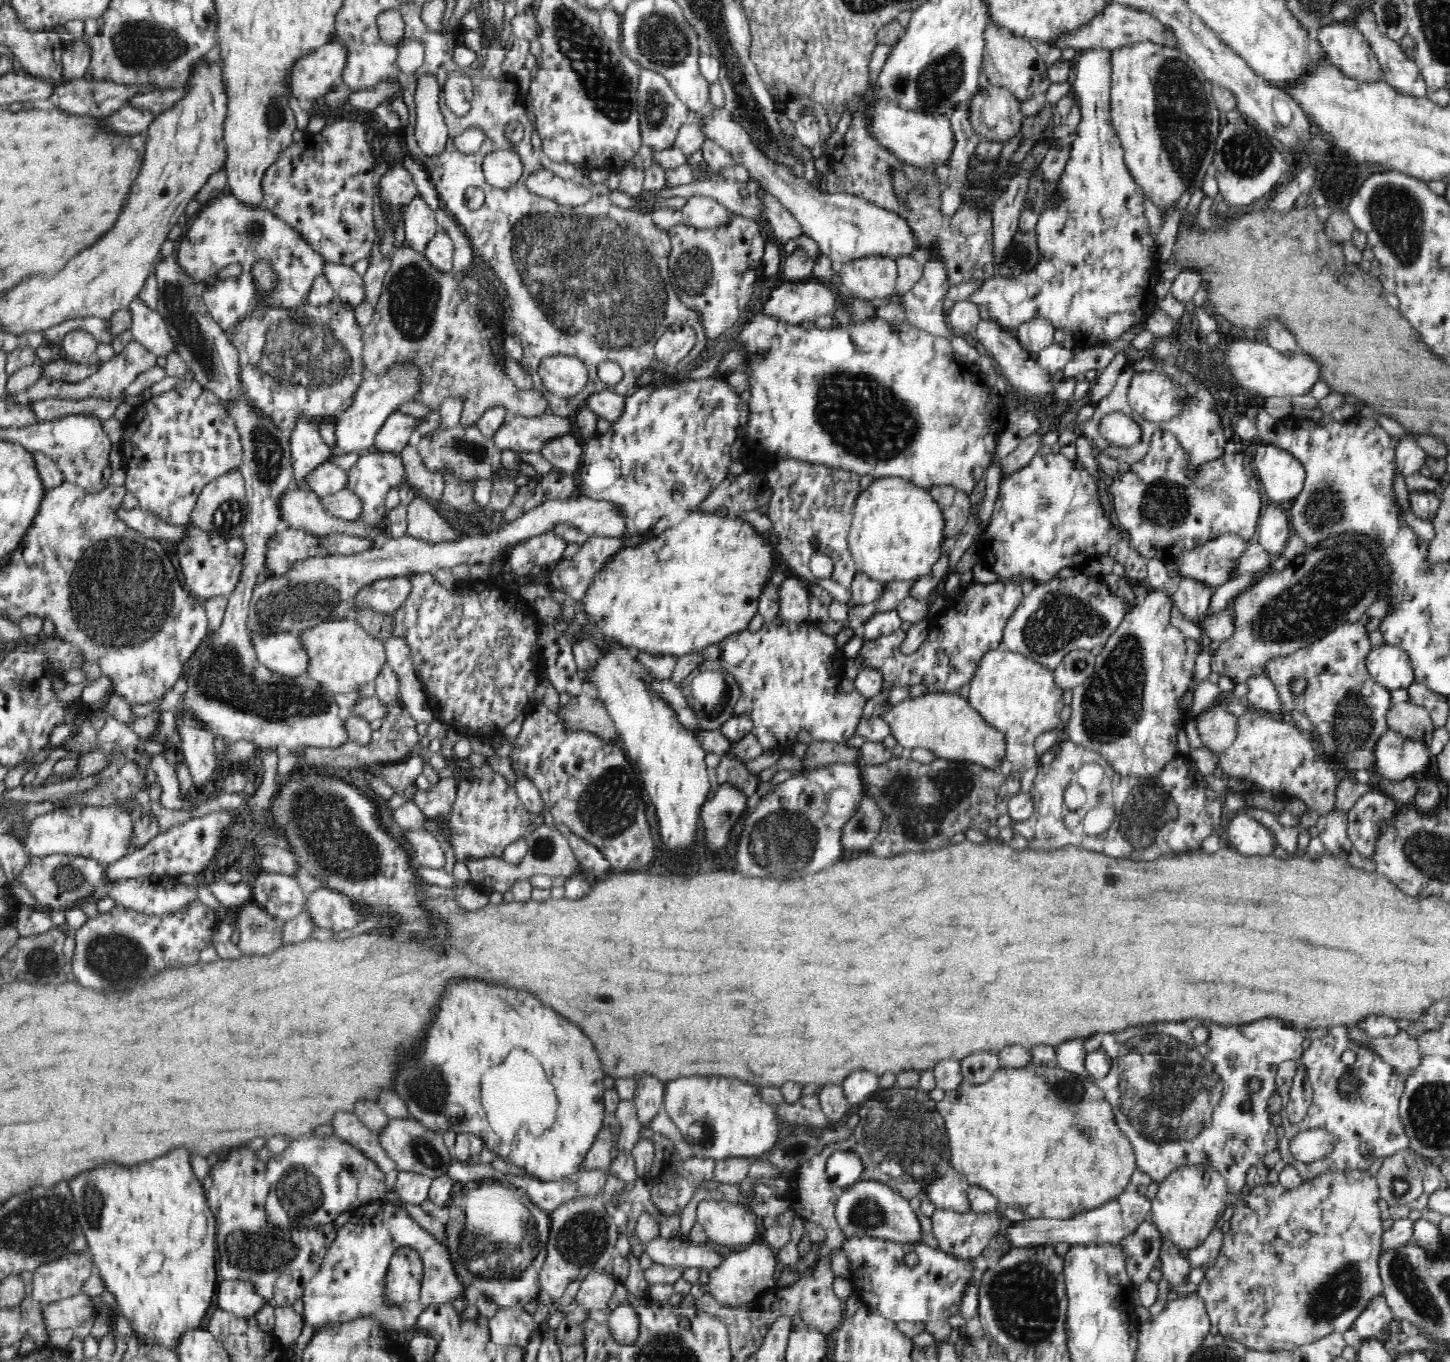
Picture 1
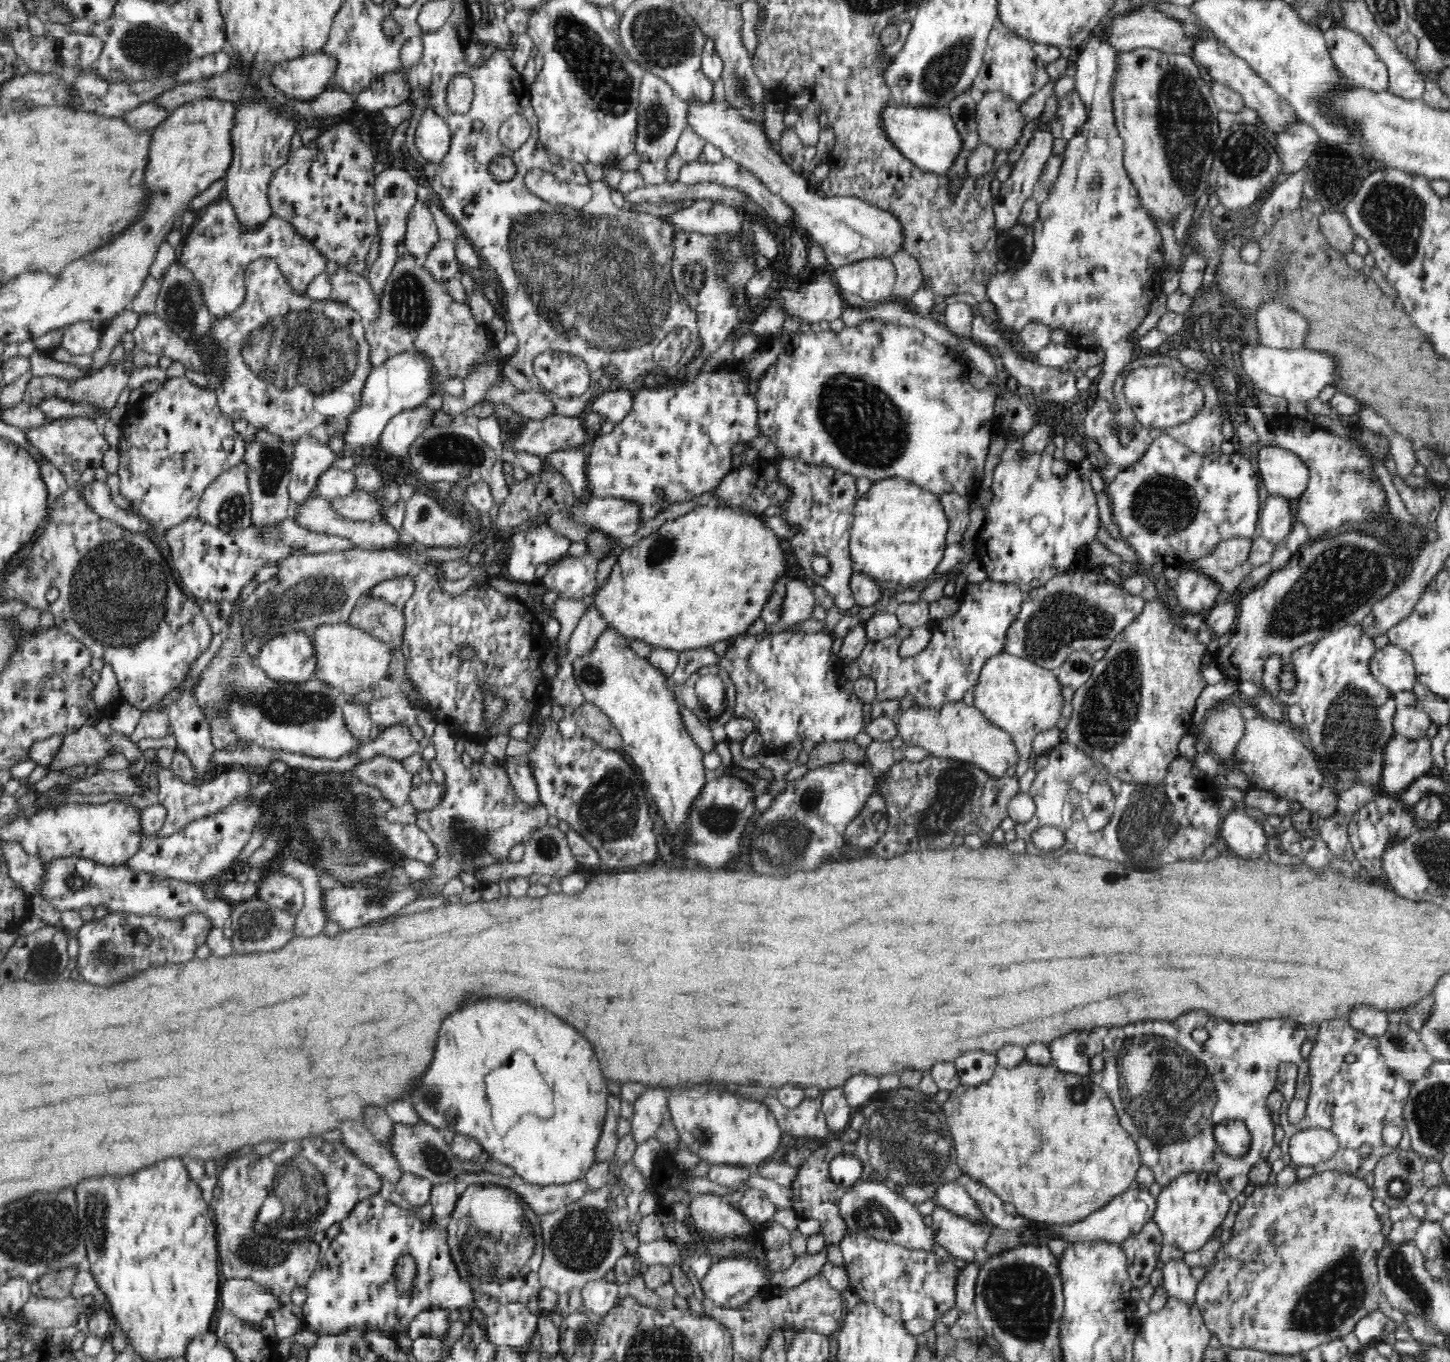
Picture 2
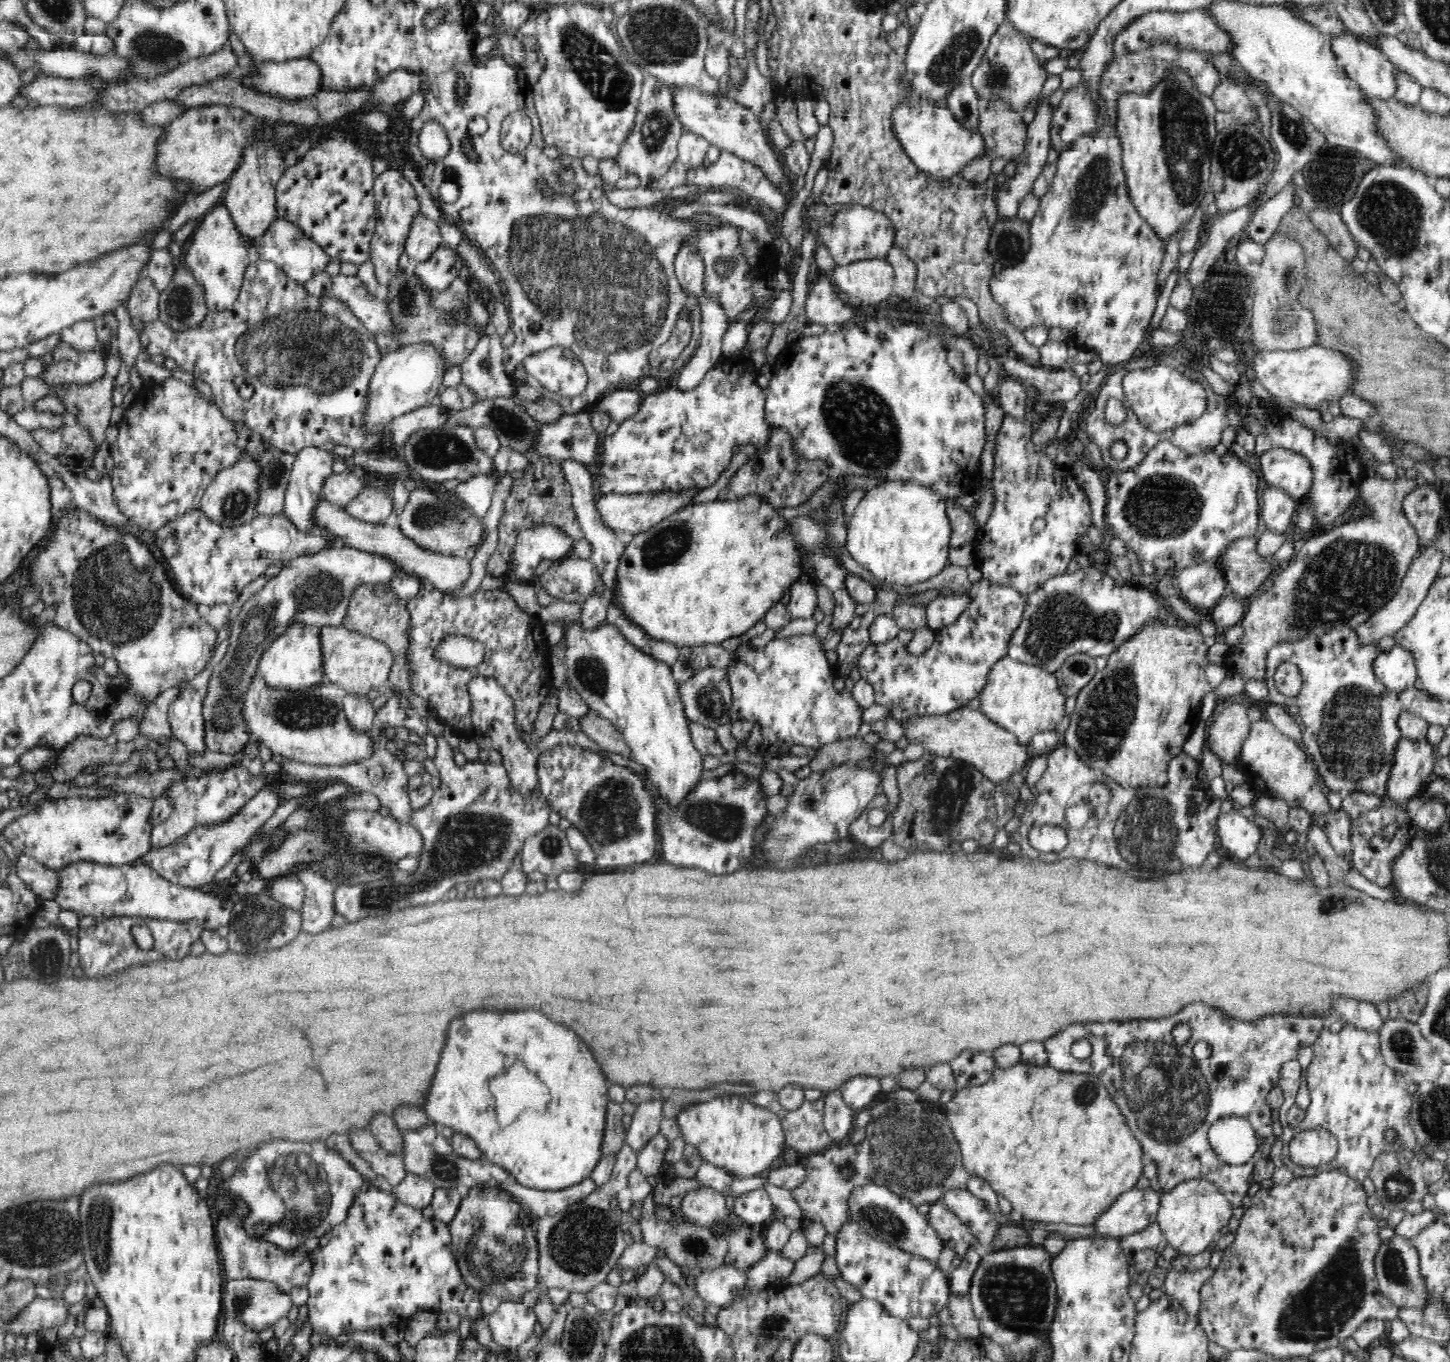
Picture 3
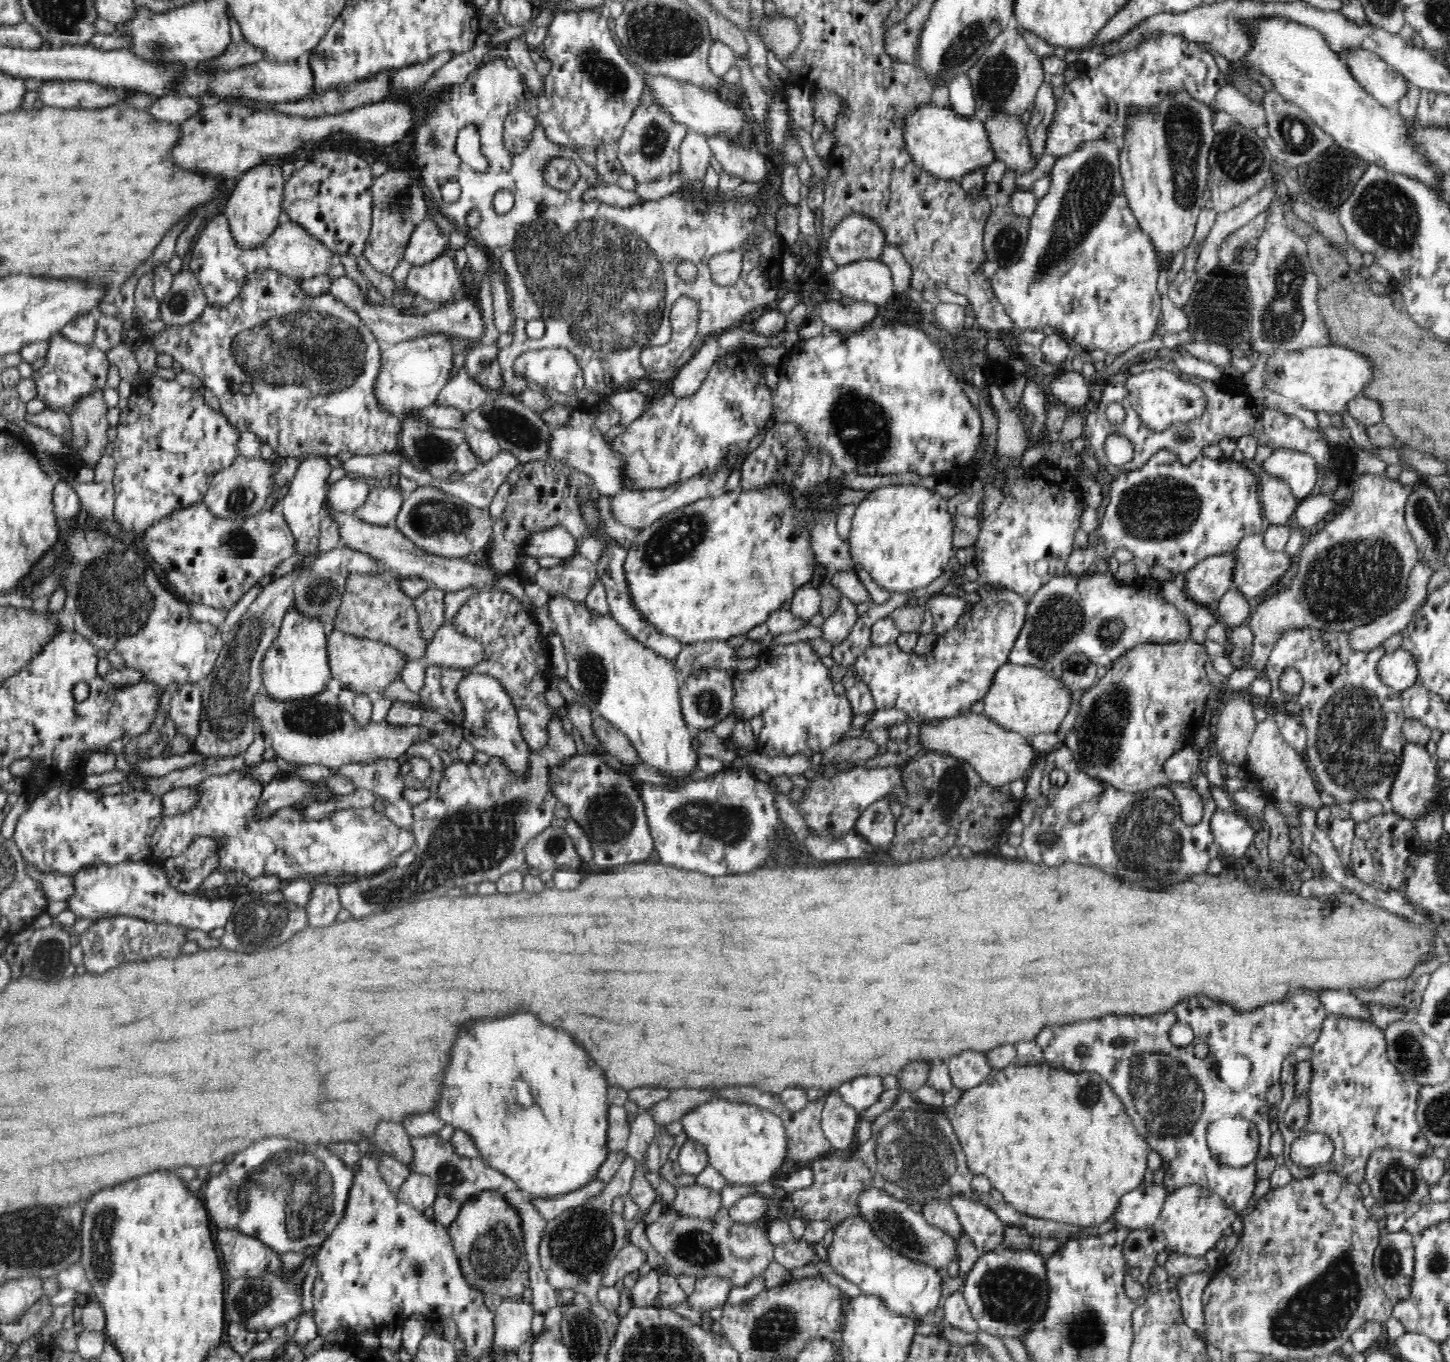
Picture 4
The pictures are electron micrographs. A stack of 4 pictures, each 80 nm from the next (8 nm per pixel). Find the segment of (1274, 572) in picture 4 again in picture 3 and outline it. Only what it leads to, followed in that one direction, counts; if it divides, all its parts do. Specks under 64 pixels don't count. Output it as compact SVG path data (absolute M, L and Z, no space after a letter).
M1257 536L1244 537L1233 540L1226 548L1214 558L1213 564L1219 568L1219 572L1225 580L1226 591L1233 594L1234 598L1246 600L1260 588L1264 580L1272 575L1272 567L1270 567L1271 558L1259 558L1255 554Z

